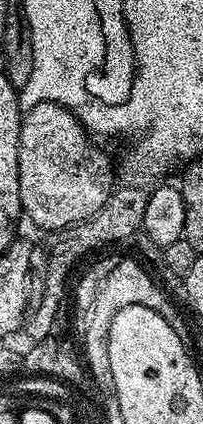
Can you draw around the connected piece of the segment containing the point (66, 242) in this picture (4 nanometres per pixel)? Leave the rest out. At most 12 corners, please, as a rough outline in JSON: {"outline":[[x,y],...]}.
{"outline":[[121,185],[82,223],[56,232],[41,311],[24,334],[47,338],[80,255],[143,225],[149,191]]}

